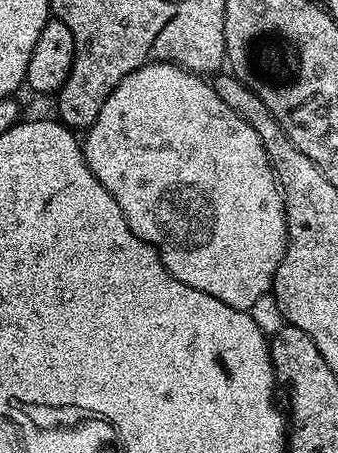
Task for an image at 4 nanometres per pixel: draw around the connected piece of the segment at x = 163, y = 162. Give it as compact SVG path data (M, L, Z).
M151 62L137 72L129 72L129 76L125 76L125 80L121 80L121 84L117 84L117 88L109 92L109 100L101 104L101 112L97 112L97 120L93 120L93 124L87 127L85 137L81 145L87 167L93 172L93 176L97 176L97 180L101 180L101 184L105 184L105 192L109 192L113 200L117 200L133 233L159 253L159 259L163 261L165 268L173 276L177 276L181 284L189 284L189 288L197 288L197 292L209 292L209 296L217 296L217 300L221 300L221 304L229 304L229 308L248 312L253 308L254 302L261 300L261 296L272 293L275 273L287 247L286 212L279 183L276 182L276 174L261 137L257 136L257 132L245 119L221 100L206 77L186 70L184 66L176 66L174 62Z

